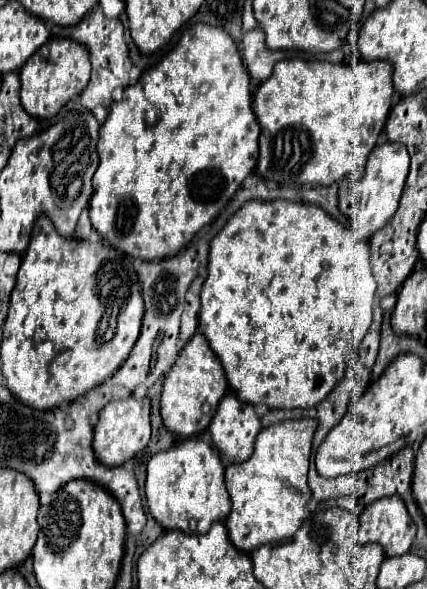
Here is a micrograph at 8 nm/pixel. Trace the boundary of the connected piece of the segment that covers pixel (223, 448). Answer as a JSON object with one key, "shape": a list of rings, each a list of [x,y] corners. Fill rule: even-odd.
{"shape":[[[233,392],[219,404],[209,432],[217,450],[227,462],[245,462],[255,450],[255,436],[261,430],[261,420],[251,404],[241,402]]]}

